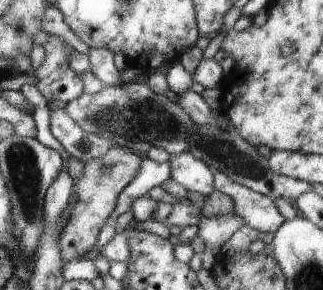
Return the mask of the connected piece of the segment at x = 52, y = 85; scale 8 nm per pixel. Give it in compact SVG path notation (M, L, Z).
M51 36L44 48L44 63L34 70L34 76L40 79L35 86L48 101L60 99L68 103L76 99L84 88L82 78L69 66L68 56L74 49L58 36Z

